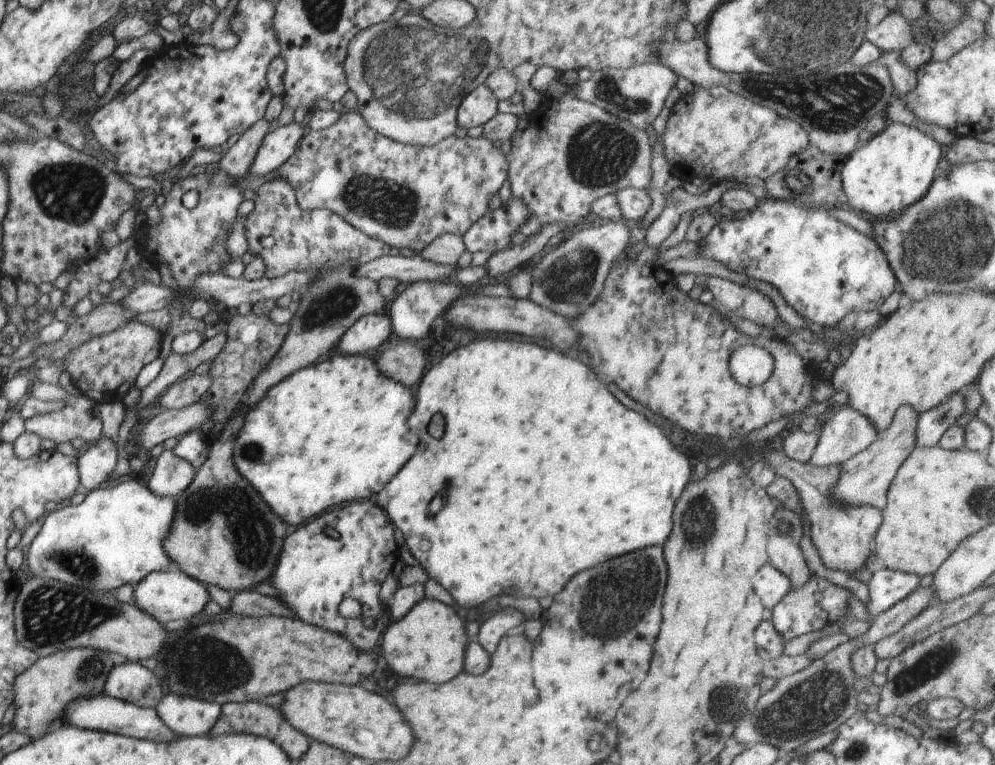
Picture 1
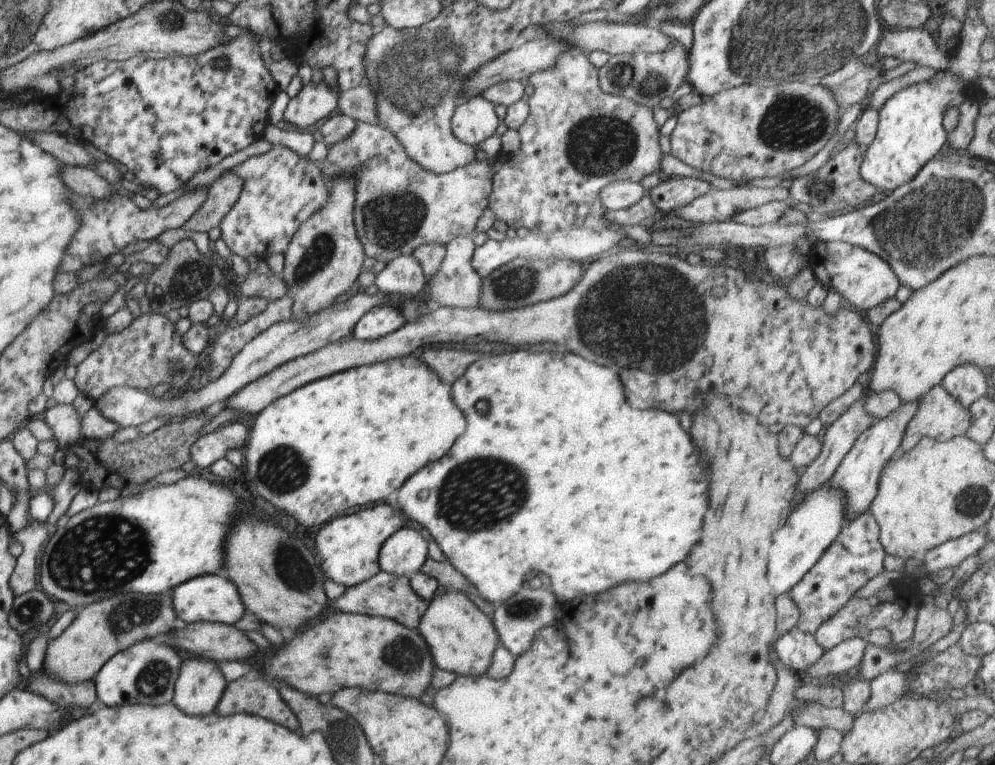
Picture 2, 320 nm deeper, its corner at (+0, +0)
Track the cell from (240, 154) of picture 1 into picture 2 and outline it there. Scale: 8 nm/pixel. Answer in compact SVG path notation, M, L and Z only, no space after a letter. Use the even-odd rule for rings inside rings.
M229 170L212 183L207 200L189 220L184 228L194 232L210 232L219 226L228 211L236 204L243 187L243 180Z

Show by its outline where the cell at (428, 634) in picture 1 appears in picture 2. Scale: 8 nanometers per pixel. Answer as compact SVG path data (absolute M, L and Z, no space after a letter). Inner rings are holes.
M446 590L443 595L435 596L429 602L426 612L422 615L417 631L424 637L429 651L433 656L433 663L438 668L462 674L462 676L478 676L490 668L492 657L500 644L493 618L484 613L466 593Z

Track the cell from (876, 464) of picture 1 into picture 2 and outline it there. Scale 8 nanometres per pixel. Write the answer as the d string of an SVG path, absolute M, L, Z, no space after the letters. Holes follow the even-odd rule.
M941 385L932 387L920 400L916 414L906 427L899 452L910 451L916 443L924 438L936 439L946 442L950 439L966 435L971 425L971 412L969 408L962 407L953 396Z

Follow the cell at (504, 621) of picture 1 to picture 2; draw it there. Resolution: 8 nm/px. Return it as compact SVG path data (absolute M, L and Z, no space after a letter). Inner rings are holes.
M528 580L518 594L501 603L493 614L493 623L499 634L500 644L506 647L516 658L531 648L535 634L544 627L552 626L560 616L553 592L531 588Z

